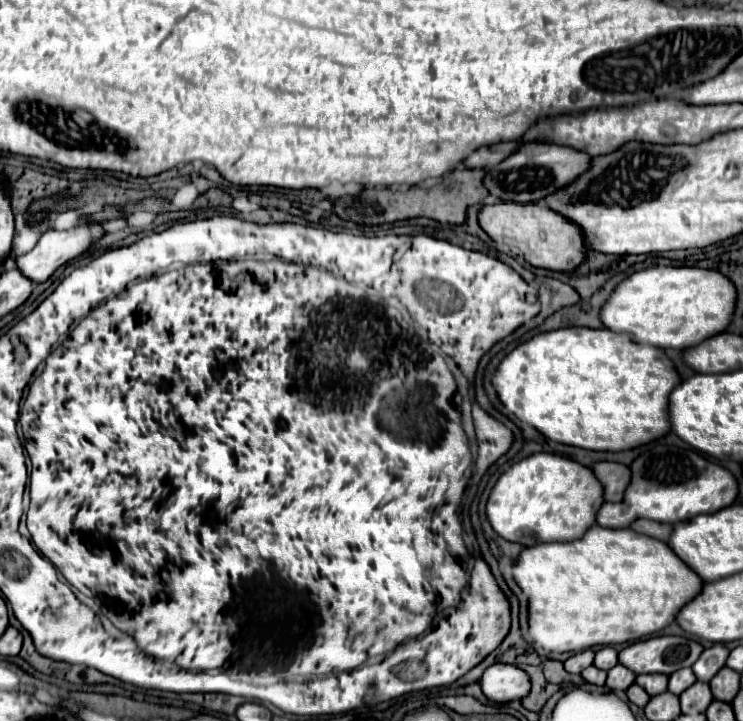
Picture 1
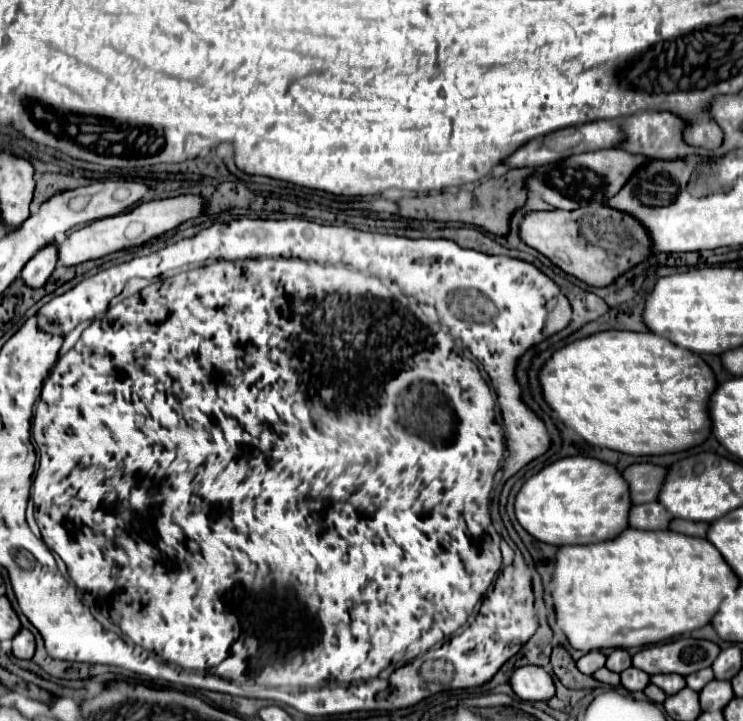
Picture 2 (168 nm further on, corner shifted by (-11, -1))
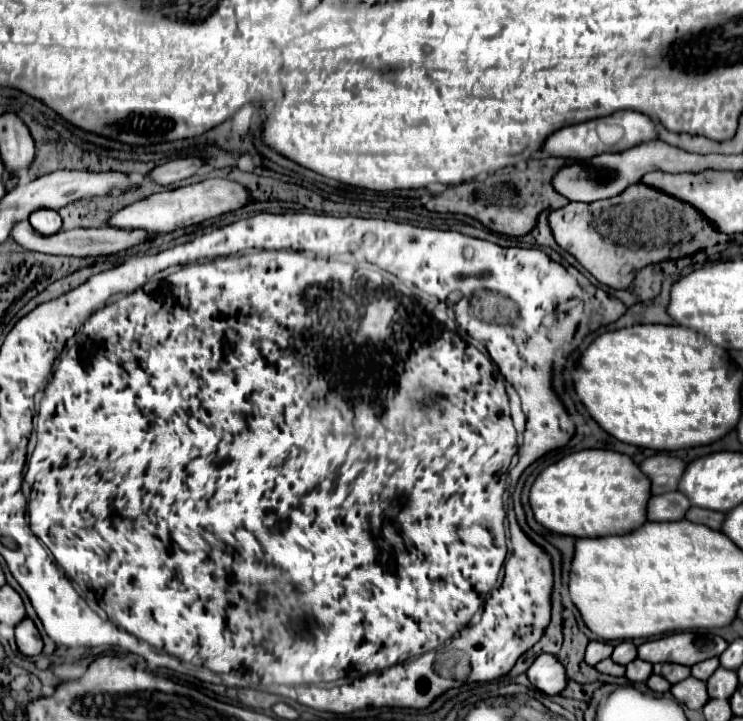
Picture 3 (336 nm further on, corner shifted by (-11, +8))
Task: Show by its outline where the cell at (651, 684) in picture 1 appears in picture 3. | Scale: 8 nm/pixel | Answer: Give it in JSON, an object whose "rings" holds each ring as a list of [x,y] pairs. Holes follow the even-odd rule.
{"rings":[[[655,664],[653,672],[659,674],[659,676],[663,676],[665,680],[669,680],[671,684],[681,682],[683,678],[687,678],[691,674],[687,666],[679,666],[679,664]]]}

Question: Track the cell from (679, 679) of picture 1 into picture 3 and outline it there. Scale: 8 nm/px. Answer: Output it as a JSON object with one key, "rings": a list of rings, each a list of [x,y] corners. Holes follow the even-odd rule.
{"rings":[[[709,658],[707,662],[691,666],[691,676],[695,676],[697,680],[707,680],[715,672],[715,668],[719,668],[719,658]]]}

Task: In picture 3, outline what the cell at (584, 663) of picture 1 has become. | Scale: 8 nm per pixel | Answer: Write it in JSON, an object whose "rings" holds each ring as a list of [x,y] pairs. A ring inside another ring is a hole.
{"rings":[[[595,640],[595,642],[589,642],[587,652],[585,652],[585,660],[587,660],[587,664],[589,664],[589,666],[595,666],[597,662],[601,662],[601,660],[609,658],[609,656],[611,656],[611,652],[613,652],[613,646],[611,646],[611,644]]]}

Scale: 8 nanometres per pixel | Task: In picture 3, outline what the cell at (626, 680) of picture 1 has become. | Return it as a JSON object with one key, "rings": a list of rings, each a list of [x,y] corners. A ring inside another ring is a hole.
{"rings":[[[635,660],[631,664],[627,664],[627,674],[625,674],[631,682],[645,682],[651,676],[651,664],[643,662],[643,660]]]}

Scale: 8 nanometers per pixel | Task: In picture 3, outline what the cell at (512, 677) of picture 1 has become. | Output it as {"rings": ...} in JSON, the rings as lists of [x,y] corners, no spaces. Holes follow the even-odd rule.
{"rings":[[[541,654],[535,658],[535,662],[527,670],[529,682],[539,688],[541,692],[553,696],[561,694],[567,682],[567,674],[563,670],[563,664],[553,654]]]}

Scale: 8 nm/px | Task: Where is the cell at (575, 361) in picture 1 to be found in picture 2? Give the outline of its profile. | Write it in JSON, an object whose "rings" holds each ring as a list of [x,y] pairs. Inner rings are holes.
{"rings":[[[611,329],[573,341],[553,353],[541,369],[539,379],[545,401],[557,411],[567,427],[593,445],[627,455],[665,455],[687,451],[711,437],[707,395],[715,391],[717,383],[713,369],[697,353],[681,349],[659,335]]]}

